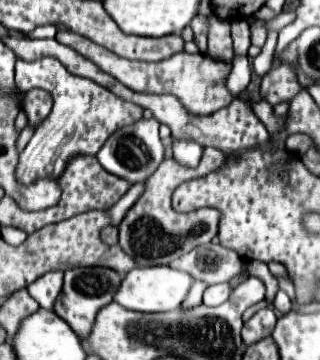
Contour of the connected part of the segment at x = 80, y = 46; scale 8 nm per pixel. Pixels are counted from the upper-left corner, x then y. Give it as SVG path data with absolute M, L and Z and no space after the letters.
M58 30L56 40L60 44L66 44L70 48L74 48L76 52L80 52L82 56L90 58L94 64L98 64L102 70L106 70L108 74L124 74L124 86L136 90L136 92L146 92L146 94L174 94L180 100L186 102L186 110L192 114L214 114L216 110L228 106L234 96L230 94L230 90L226 88L226 78L232 70L232 64L222 62L222 60L214 60L208 54L188 54L188 52L180 52L174 54L166 60L160 62L138 62L138 60L126 60L116 56L114 52L94 44L92 40L72 32L72 30Z

